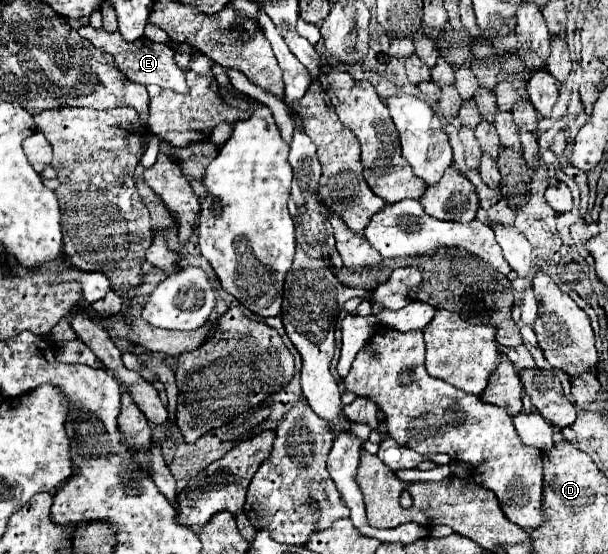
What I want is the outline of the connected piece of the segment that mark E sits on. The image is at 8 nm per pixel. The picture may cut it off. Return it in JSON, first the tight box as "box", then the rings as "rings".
{"box":[79,26,187,92],"rings":[[[79,26],[79,34],[83,38],[87,38],[91,44],[95,44],[97,48],[101,48],[103,52],[113,54],[117,68],[129,78],[129,82],[137,82],[137,84],[157,84],[161,88],[171,88],[175,92],[185,92],[187,90],[187,82],[185,82],[185,72],[175,64],[173,60],[173,50],[167,44],[159,44],[153,42],[149,38],[139,38],[137,42],[127,42],[121,38],[119,30],[115,32],[107,32],[103,28],[93,28],[93,26]]]}

